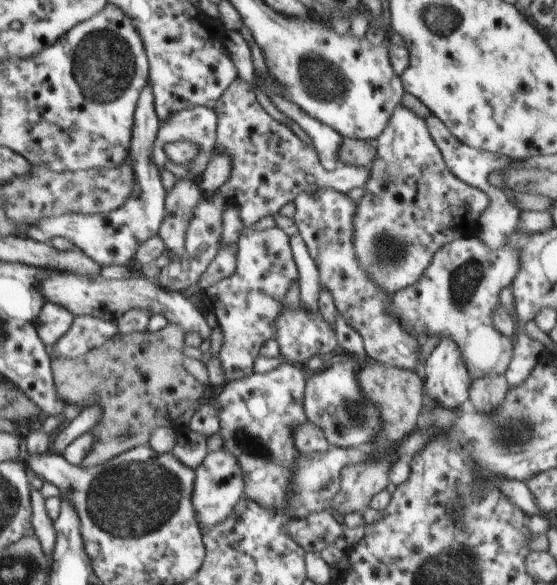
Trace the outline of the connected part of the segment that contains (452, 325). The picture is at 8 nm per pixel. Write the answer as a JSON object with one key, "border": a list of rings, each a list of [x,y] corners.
{"border":[[[463,237],[442,246],[432,256],[432,262],[428,268],[424,268],[424,274],[420,280],[412,286],[406,286],[404,290],[398,290],[388,302],[388,312],[398,318],[400,326],[410,334],[416,336],[420,345],[427,342],[430,336],[440,338],[452,338],[462,352],[464,365],[471,375],[471,379],[490,376],[490,374],[505,375],[513,358],[513,338],[504,336],[496,330],[492,322],[492,312],[501,304],[500,289],[508,286],[520,276],[520,262],[518,252],[512,252],[510,248],[490,250],[482,240],[477,237]]]}

